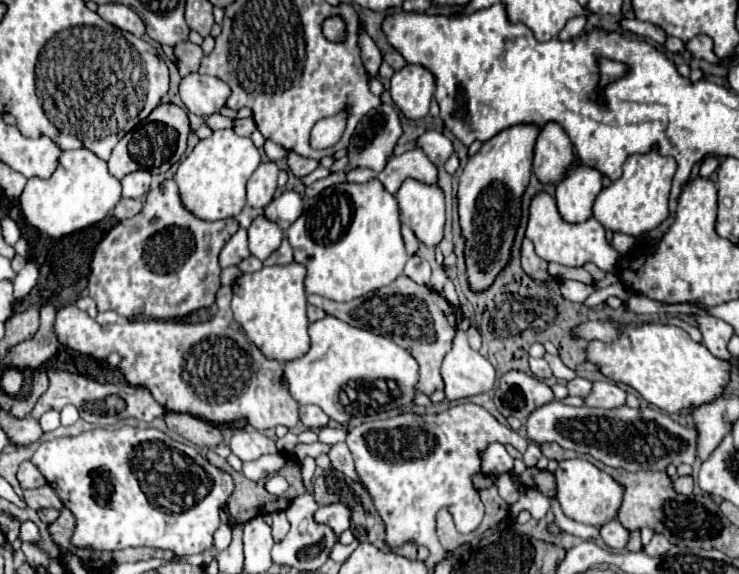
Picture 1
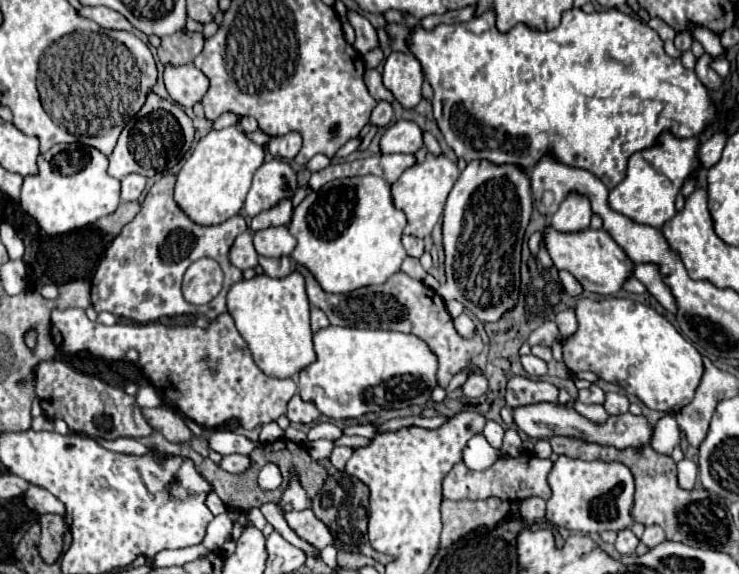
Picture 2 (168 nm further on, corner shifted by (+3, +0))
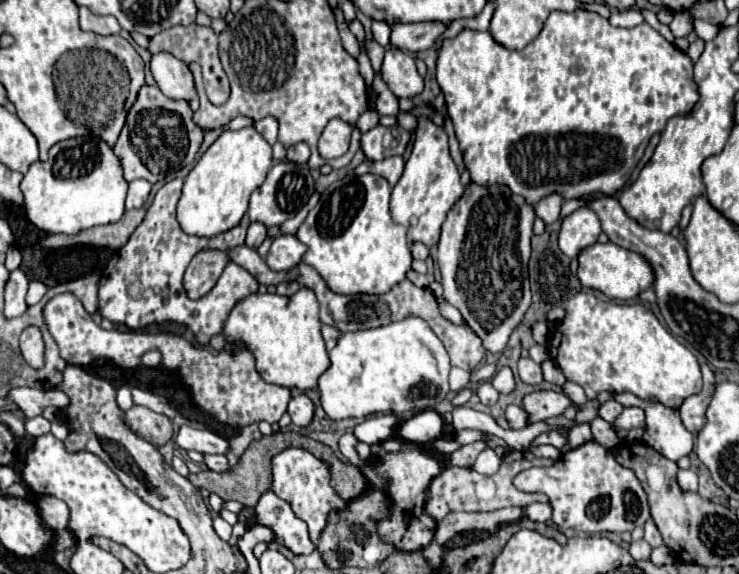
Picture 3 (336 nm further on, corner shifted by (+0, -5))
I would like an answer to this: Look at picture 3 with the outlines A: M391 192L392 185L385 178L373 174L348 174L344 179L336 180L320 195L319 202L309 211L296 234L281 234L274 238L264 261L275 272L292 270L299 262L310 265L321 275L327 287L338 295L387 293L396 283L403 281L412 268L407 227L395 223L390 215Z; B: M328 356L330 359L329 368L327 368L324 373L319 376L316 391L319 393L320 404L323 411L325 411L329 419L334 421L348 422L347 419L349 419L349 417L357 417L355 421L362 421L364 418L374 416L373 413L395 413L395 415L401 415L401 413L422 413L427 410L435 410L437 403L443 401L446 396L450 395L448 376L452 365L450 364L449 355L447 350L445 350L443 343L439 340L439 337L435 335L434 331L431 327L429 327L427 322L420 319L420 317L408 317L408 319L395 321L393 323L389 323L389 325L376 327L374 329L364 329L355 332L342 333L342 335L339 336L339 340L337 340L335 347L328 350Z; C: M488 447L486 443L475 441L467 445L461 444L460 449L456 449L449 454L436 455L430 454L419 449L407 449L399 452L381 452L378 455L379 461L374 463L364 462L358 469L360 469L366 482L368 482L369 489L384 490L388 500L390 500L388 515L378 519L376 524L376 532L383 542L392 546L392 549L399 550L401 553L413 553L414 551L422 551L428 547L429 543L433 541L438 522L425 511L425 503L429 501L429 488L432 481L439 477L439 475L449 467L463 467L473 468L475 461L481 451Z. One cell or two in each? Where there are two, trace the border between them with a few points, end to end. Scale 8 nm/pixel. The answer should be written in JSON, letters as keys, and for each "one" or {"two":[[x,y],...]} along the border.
{"A":{"two":[[296,234],[306,246],[306,251],[301,258],[302,261]]},"B":"one","C":"one"}

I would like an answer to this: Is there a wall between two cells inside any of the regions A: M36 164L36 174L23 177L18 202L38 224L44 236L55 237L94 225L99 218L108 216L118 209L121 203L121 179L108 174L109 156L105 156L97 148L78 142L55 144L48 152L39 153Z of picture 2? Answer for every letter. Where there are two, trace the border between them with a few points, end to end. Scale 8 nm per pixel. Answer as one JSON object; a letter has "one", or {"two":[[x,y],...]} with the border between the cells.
{"A":"one"}

